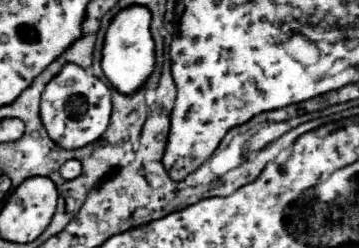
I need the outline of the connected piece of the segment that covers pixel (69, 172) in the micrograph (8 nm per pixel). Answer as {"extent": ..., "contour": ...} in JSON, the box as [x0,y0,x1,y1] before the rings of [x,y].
{"extent":[59,159,81,179],"contour":[[[69,159],[61,165],[59,173],[61,173],[63,179],[75,179],[77,175],[81,175],[81,163],[77,159]]]}

